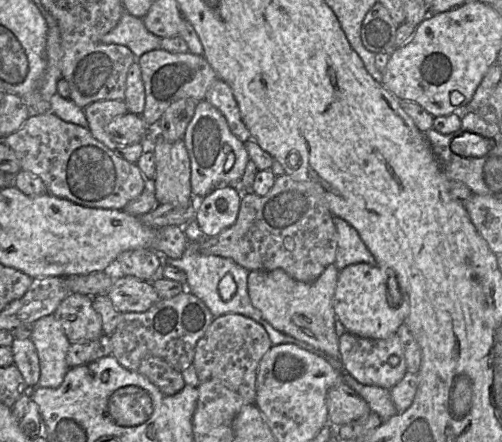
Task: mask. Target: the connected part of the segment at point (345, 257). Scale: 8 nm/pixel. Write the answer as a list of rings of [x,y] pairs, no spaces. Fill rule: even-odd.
[[[333,217],[338,233],[338,245],[335,265],[338,270],[356,263],[377,265],[372,253],[359,236],[359,233],[346,220]]]

